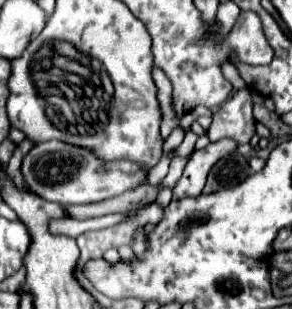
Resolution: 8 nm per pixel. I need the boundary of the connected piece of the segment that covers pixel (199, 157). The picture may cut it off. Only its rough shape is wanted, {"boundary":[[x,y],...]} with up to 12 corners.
{"boundary":[[237,142],[195,150],[173,188],[173,200],[199,196],[213,164]]}

